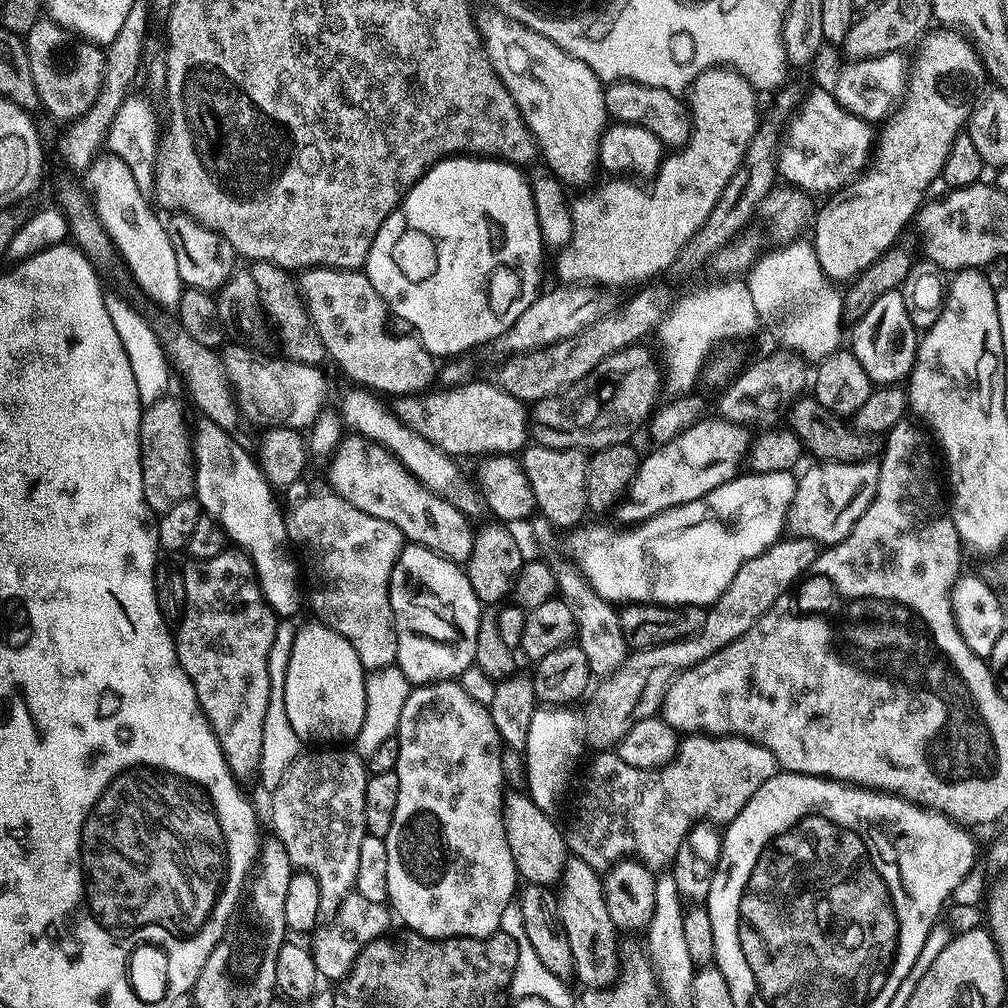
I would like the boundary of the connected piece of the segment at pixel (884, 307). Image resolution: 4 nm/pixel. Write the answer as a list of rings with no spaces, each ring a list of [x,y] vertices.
[[[900,290],[882,294],[864,317],[851,329],[852,344],[850,351],[862,362],[866,374],[873,385],[896,384],[907,381],[912,375],[912,365],[916,363],[918,329],[907,316],[906,303]]]

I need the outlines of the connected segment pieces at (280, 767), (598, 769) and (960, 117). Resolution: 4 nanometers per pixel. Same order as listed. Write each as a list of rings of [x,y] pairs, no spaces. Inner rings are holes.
[[[284,618],[277,623],[274,634],[274,646],[270,646],[268,655],[268,669],[270,670],[270,702],[266,706],[266,718],[262,726],[262,758],[258,781],[264,788],[275,790],[283,783],[291,766],[302,755],[302,742],[298,734],[294,734],[294,726],[290,726],[290,718],[286,718],[286,698],[284,697],[284,683],[286,682],[286,666],[290,662],[290,650],[294,646],[297,621]]]
[[[688,734],[679,741],[676,749],[676,758],[671,764],[667,764],[665,768],[653,770],[651,768],[639,768],[638,766],[630,766],[615,751],[600,750],[595,753],[596,757],[588,764],[588,769],[584,772],[584,781],[580,784],[580,793],[576,796],[576,801],[572,804],[572,817],[568,820],[568,828],[563,829],[564,838],[568,845],[569,853],[575,859],[589,864],[593,871],[597,874],[607,873],[610,868],[617,862],[623,861],[625,858],[635,858],[645,868],[649,870],[657,870],[656,868],[667,869],[671,865],[672,859],[678,854],[678,850],[686,843],[688,833],[692,831],[701,822],[707,822],[712,826],[726,826],[736,817],[742,810],[742,806],[746,806],[746,802],[750,802],[750,798],[754,798],[754,790],[758,790],[758,786],[762,786],[762,782],[766,782],[771,776],[776,775],[778,765],[774,757],[768,750],[760,744],[755,744],[753,740],[746,740],[742,736],[710,736],[707,734]]]
[[[935,30],[929,31],[919,41],[915,49],[916,61],[913,64],[911,61],[902,99],[895,111],[883,121],[884,129],[878,132],[878,139],[874,144],[870,168],[876,172],[868,170],[857,176],[848,187],[840,189],[838,195],[832,198],[832,201],[816,216],[814,247],[825,277],[834,276],[838,280],[847,281],[858,276],[875,260],[885,255],[895,245],[892,243],[899,238],[900,231],[907,224],[909,227],[913,223],[921,204],[925,203],[924,191],[932,183],[940,180],[940,171],[944,169],[950,148],[970,119],[970,108],[960,104],[956,96],[944,96],[944,92],[976,92],[983,86],[984,76],[986,80],[986,68],[984,72],[983,64],[985,61],[981,53],[971,43],[969,44],[956,32],[935,32]]]

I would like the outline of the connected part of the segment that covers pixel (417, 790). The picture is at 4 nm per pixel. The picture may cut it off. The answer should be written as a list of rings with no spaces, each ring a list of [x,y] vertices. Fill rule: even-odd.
[[[455,679],[441,680],[439,683],[421,684],[413,687],[406,698],[406,706],[402,706],[400,731],[398,733],[400,749],[396,773],[398,774],[398,810],[394,810],[394,822],[390,826],[390,834],[386,837],[388,845],[386,854],[386,874],[388,875],[388,898],[393,913],[400,915],[400,920],[417,936],[430,940],[447,940],[450,936],[491,936],[502,922],[502,914],[506,906],[513,903],[516,892],[518,873],[516,863],[510,854],[510,846],[504,829],[504,760],[500,757],[502,741],[498,730],[491,720],[489,709],[474,700],[466,692],[460,682]]]

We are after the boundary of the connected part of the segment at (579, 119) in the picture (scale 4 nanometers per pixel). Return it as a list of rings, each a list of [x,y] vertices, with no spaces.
[[[500,12],[477,15],[475,24],[484,53],[506,86],[520,111],[524,125],[532,133],[539,155],[548,163],[547,171],[561,184],[588,184],[598,172],[600,140],[610,123],[604,101],[605,85],[598,73],[578,56],[571,56],[559,43],[550,42],[527,23],[519,24]]]

